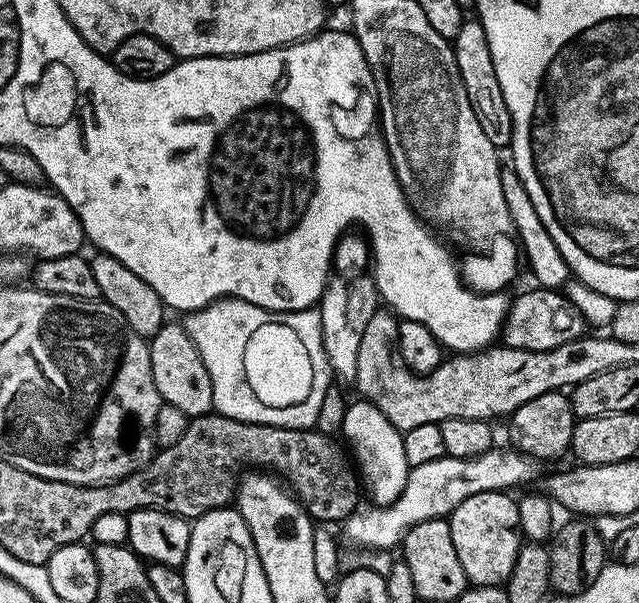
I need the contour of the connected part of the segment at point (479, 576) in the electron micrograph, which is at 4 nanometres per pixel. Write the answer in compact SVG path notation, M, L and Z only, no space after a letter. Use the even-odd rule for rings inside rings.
M505 491L476 493L468 501L460 501L449 515L452 529L452 545L456 545L456 557L464 565L467 584L475 587L502 587L516 565L518 551L524 536L519 531L520 513L515 496Z

